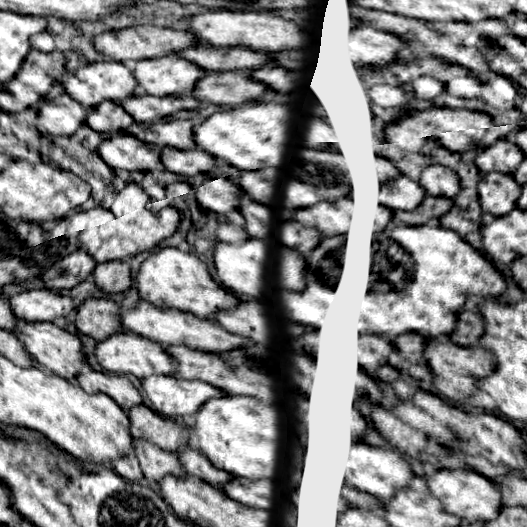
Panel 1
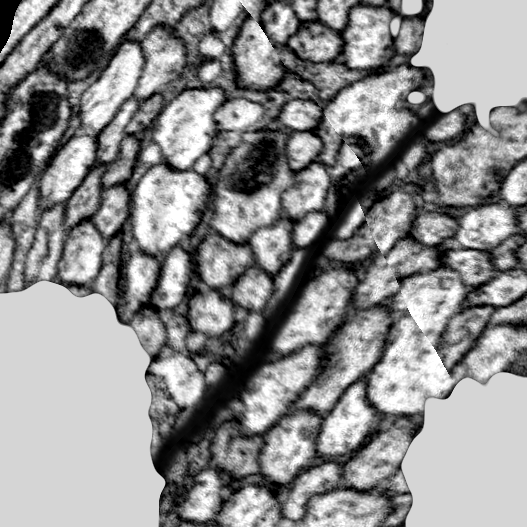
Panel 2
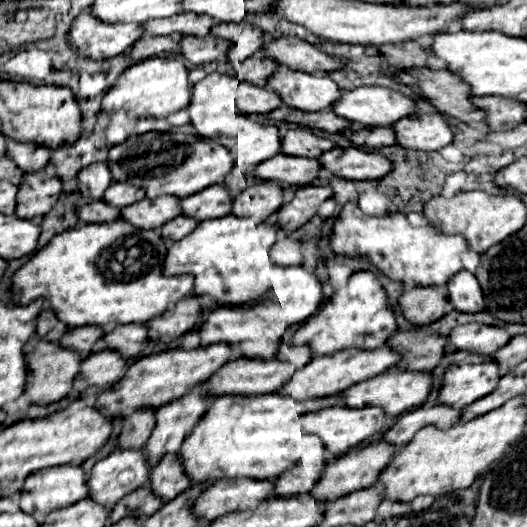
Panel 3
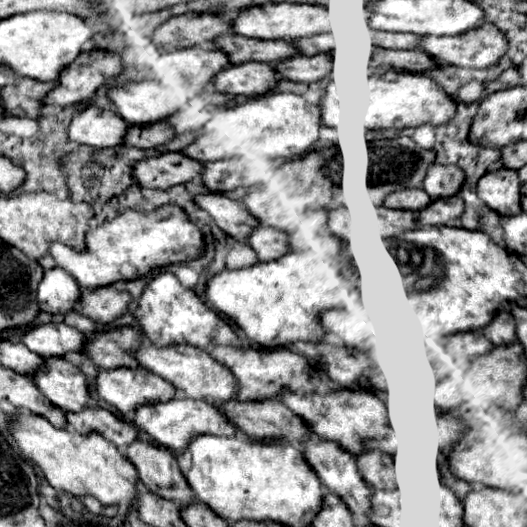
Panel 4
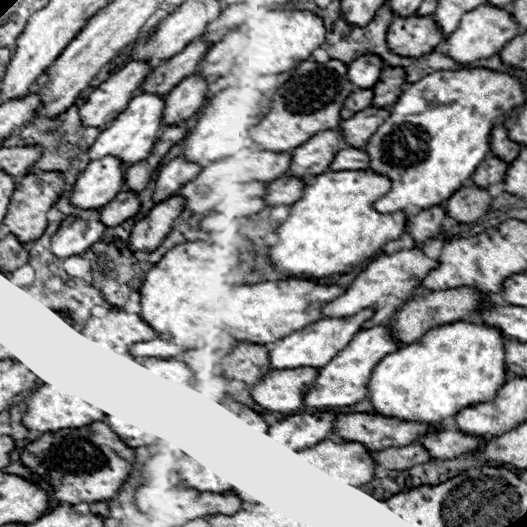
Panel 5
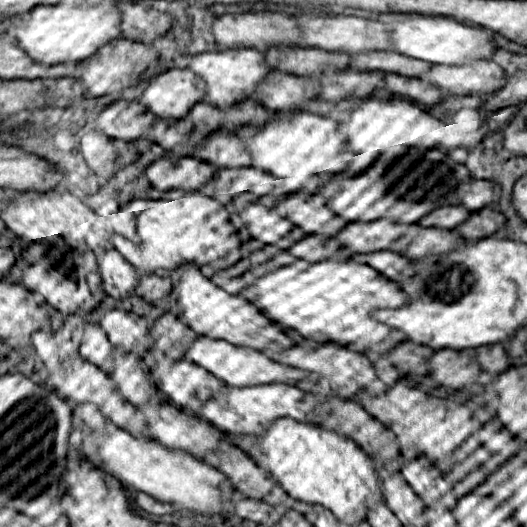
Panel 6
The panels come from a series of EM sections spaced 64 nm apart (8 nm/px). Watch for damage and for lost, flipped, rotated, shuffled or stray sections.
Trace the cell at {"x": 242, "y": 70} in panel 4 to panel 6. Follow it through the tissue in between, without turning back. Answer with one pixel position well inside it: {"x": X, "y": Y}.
{"x": 288, "y": 92}

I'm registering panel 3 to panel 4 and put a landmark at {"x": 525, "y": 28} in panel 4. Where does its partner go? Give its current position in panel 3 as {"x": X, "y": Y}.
{"x": 44, "y": 24}

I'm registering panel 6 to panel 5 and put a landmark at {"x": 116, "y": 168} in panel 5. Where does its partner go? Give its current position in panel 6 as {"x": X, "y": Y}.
{"x": 188, "y": 92}

